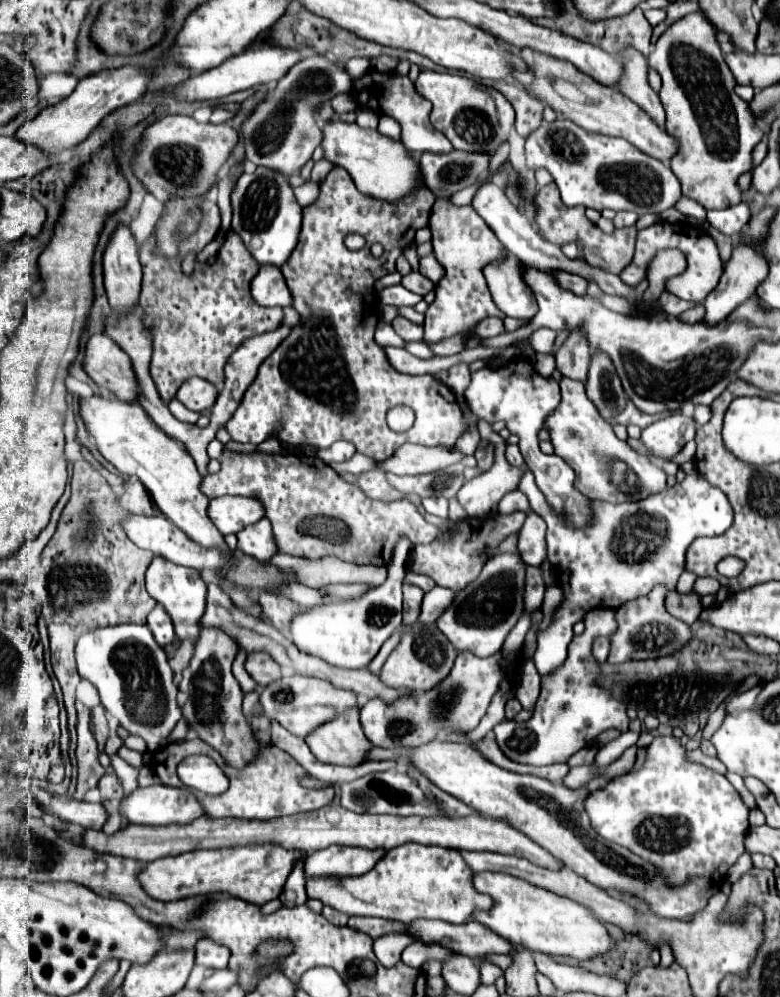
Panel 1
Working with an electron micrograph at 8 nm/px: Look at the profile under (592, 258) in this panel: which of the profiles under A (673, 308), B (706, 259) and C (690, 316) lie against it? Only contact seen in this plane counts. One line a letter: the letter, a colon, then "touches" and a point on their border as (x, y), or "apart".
A: apart
B: touches (633, 253)
C: apart

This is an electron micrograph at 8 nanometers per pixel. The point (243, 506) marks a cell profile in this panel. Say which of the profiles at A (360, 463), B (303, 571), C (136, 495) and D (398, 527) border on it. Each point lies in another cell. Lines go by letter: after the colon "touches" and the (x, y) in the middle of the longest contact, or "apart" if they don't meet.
A: apart
B: apart
C: apart
D: touches (244, 496)

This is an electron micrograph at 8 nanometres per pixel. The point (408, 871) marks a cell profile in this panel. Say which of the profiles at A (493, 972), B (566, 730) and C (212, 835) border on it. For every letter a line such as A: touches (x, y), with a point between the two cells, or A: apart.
A: apart
B: apart
C: touches (423, 844)

